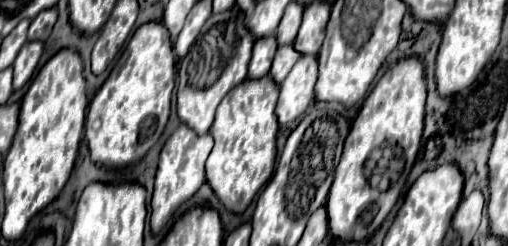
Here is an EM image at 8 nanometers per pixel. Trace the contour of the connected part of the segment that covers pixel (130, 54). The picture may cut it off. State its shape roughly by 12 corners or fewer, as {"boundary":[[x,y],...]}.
{"boundary":[[164,24],[136,28],[88,106],[94,162],[122,168],[170,116]]}

